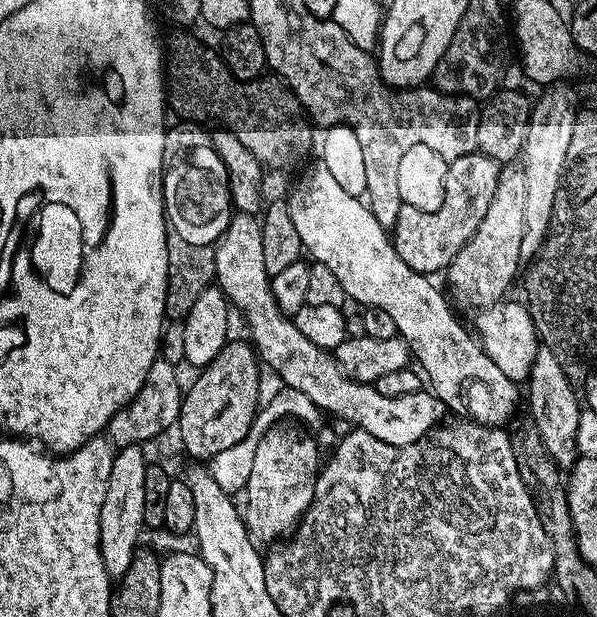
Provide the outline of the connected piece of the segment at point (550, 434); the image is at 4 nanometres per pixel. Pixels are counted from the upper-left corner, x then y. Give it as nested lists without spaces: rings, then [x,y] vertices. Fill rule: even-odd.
[[[544,345],[538,348],[532,363],[529,382],[525,388],[527,388],[527,403],[531,406],[529,417],[536,423],[537,432],[540,434],[541,441],[544,442],[545,449],[560,468],[574,467],[577,458],[575,438],[577,437],[581,399],[580,396],[579,399],[575,396],[576,388],[566,379],[560,362]]]

